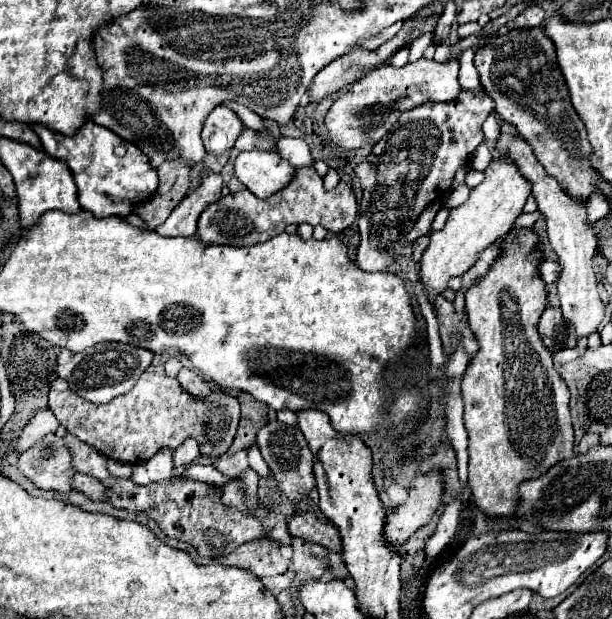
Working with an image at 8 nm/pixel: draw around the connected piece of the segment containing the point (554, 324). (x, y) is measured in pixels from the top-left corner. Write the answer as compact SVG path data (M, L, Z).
M547 307L539 321L539 335L545 347L555 353L565 347L575 347L575 333L573 327L563 319L561 309Z

